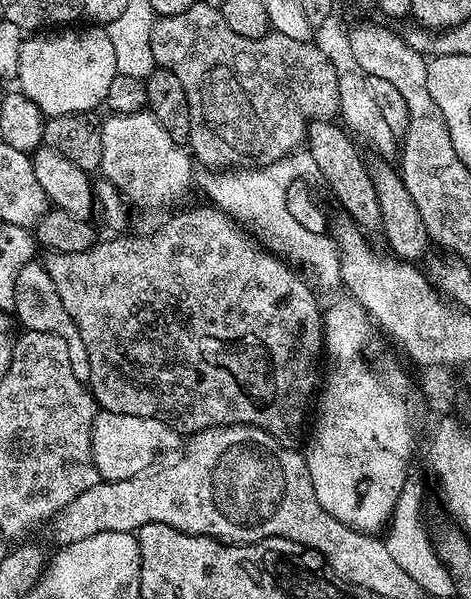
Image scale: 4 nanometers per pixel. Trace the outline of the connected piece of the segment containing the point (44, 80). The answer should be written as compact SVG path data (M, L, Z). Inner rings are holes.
M72 26L57 32L60 32L57 36L32 34L22 40L16 76L19 91L30 98L30 102L34 102L34 106L38 106L45 117L75 112L95 113L96 107L104 104L110 82L114 82L118 75L114 62L114 45L110 43L107 31L100 26Z

